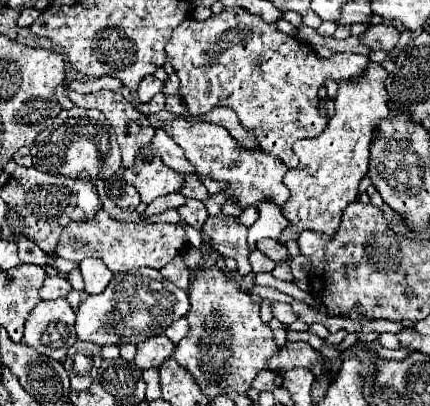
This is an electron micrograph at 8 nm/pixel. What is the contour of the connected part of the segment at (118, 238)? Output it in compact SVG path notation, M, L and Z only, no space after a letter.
M99 211L93 219L81 223L69 223L59 235L55 255L81 263L87 257L101 259L113 273L125 273L137 267L165 267L187 243L185 231L181 225L165 223L123 223Z

